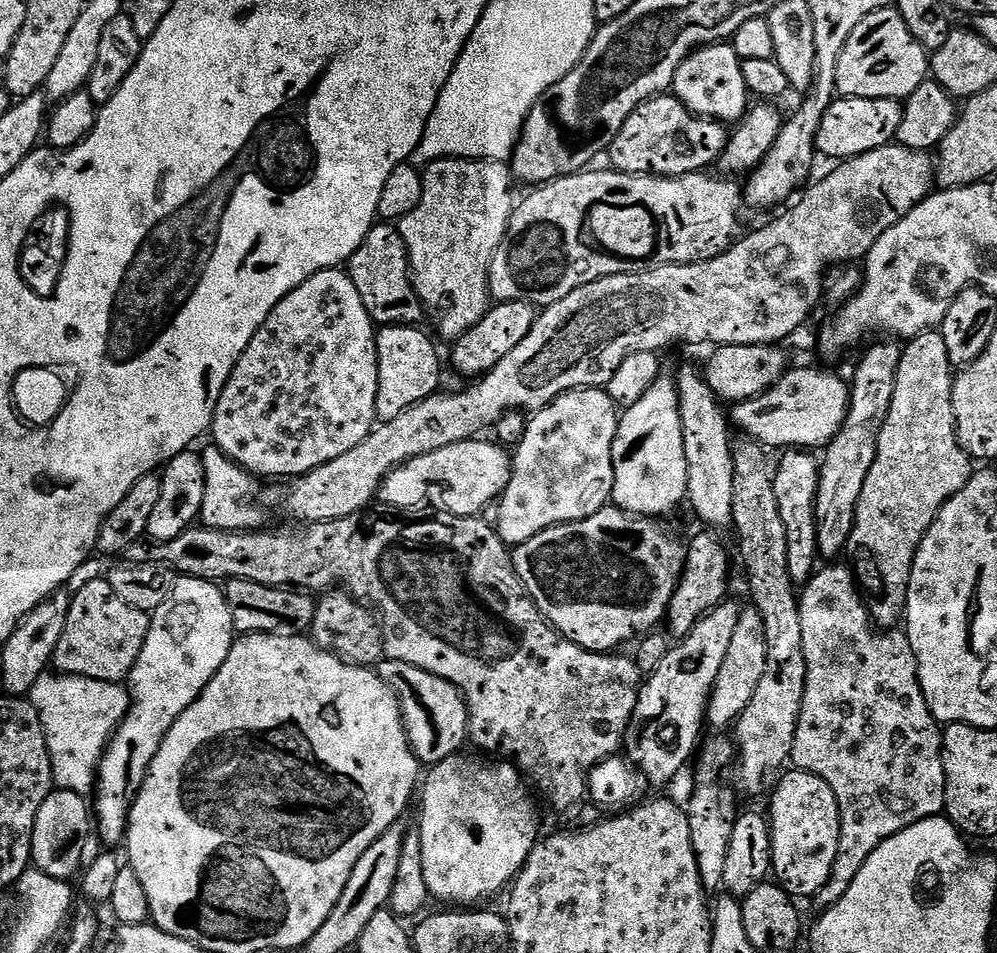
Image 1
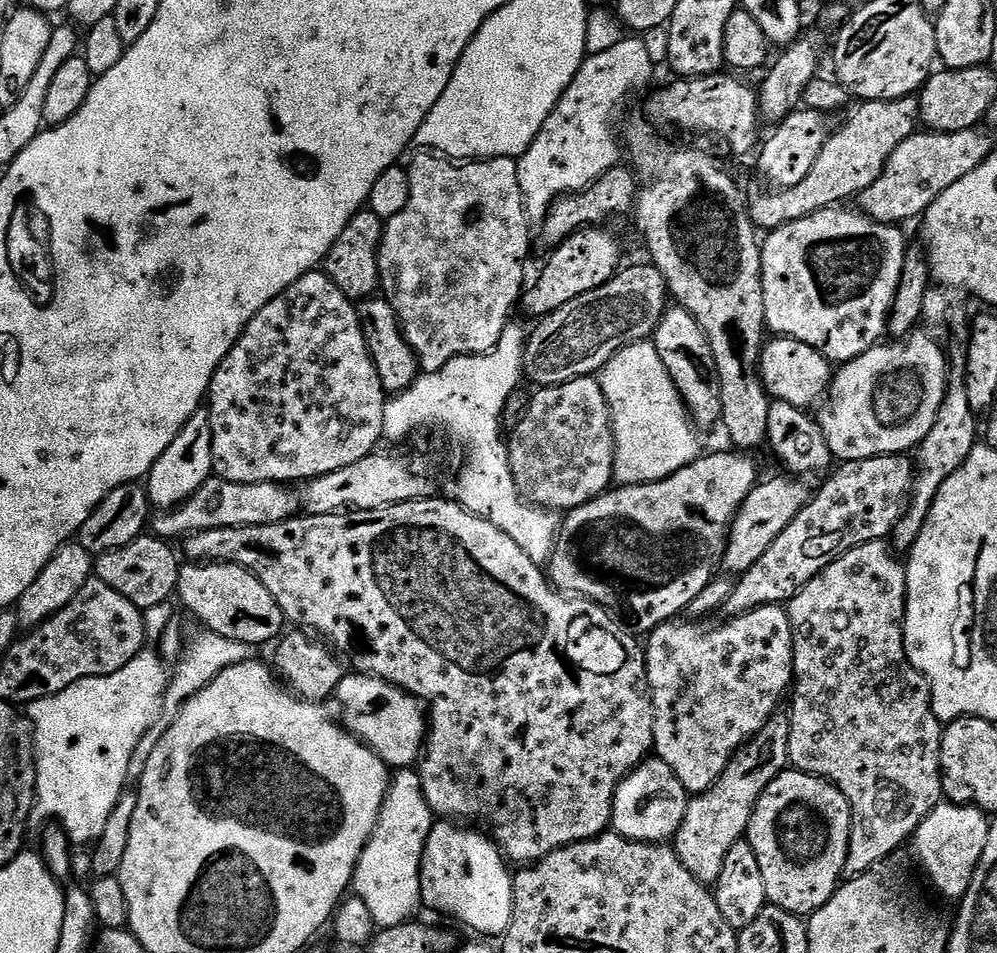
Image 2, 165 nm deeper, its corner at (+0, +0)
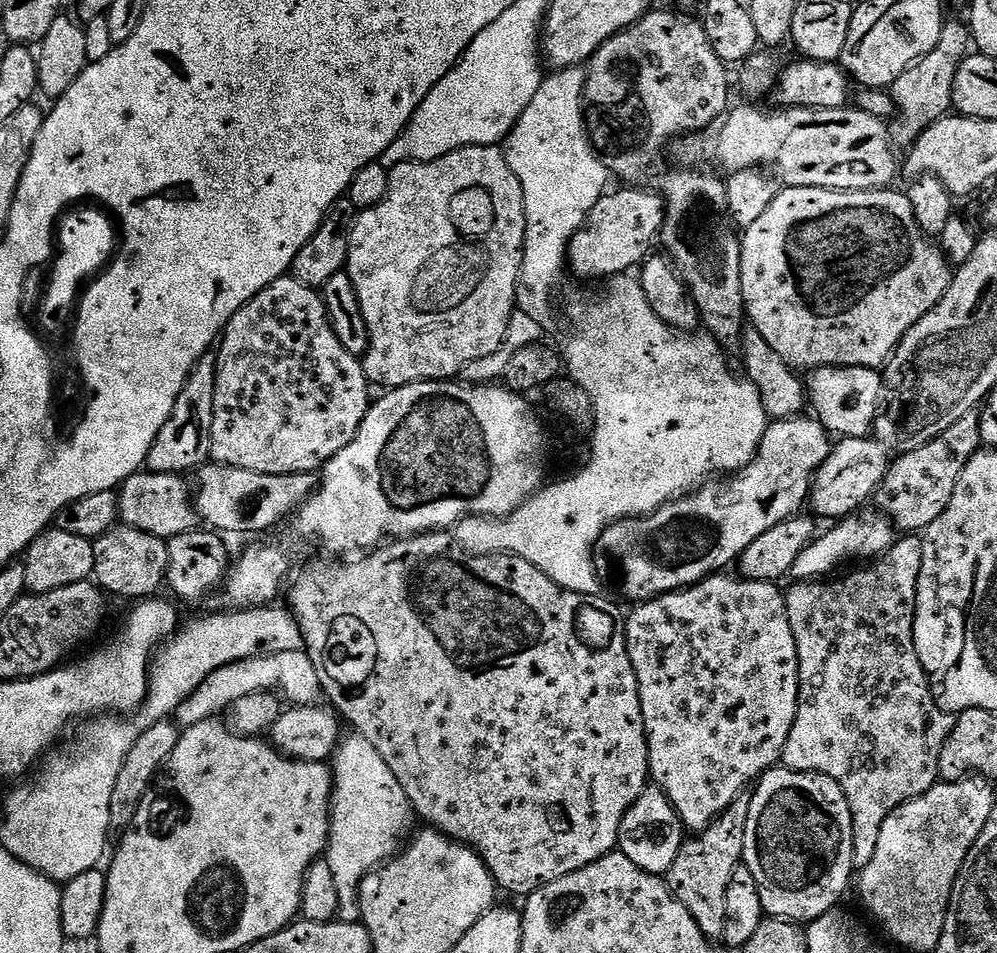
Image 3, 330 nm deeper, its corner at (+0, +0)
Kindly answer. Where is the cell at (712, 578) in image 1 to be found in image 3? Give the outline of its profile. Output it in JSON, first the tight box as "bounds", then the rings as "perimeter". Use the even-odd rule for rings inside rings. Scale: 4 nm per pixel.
{"bounds":[810,436,890,522],"perimeter":[[[846,436],[837,439],[826,462],[812,479],[810,508],[817,517],[839,522],[859,513],[864,504],[873,499],[886,478],[890,463],[890,449],[868,436]],[[864,504],[864,505],[863,505]],[[813,508],[813,509],[812,509]]]}

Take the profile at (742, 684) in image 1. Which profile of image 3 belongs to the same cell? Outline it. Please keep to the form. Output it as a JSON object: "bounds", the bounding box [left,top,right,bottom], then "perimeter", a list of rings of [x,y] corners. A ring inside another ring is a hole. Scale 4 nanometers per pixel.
{"bounds":[626,574,800,834],"perimeter":[[[736,574],[728,575],[708,576],[705,580],[693,584],[691,588],[667,592],[665,596],[637,603],[633,607],[636,609],[632,613],[629,611],[626,616],[628,653],[640,687],[644,733],[648,743],[650,780],[655,787],[664,792],[680,816],[683,827],[692,834],[701,832],[703,828],[709,828],[739,796],[745,795],[747,788],[744,787],[747,784],[755,785],[765,772],[781,763],[784,747],[790,738],[790,730],[794,726],[794,718],[798,710],[800,659],[794,642],[794,630],[790,626],[790,618],[786,610],[784,592],[776,584],[770,582],[746,580]]]}

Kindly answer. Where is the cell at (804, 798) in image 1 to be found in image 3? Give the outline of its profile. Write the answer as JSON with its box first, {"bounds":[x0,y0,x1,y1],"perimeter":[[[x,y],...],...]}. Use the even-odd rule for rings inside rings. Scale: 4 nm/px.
{"bounds":[742,766,854,922],"perimeter":[[[777,766],[760,777],[751,797],[742,862],[754,874],[754,882],[758,882],[765,913],[778,920],[811,922],[833,911],[848,883],[854,880],[852,815],[842,786],[817,772],[791,772],[789,768]]]}

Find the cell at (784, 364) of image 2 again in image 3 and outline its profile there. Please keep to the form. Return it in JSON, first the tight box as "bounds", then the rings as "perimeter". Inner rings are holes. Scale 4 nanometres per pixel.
{"bounds":[806,368,886,438],"perimeter":[[[814,368],[806,376],[806,400],[824,429],[836,438],[868,436],[873,431],[876,418],[882,411],[880,399],[886,396],[883,375],[875,368]]]}

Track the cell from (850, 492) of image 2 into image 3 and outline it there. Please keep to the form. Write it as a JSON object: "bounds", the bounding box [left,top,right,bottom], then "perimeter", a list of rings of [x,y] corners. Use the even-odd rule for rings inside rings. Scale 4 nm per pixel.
{"bounds":[874,411,981,534],"perimeter":[[[979,411],[962,414],[962,418],[958,418],[958,422],[950,426],[950,430],[942,430],[942,434],[926,442],[926,446],[918,446],[918,450],[897,455],[889,463],[886,478],[874,497],[875,507],[887,517],[893,529],[904,534],[923,533],[930,526],[930,522],[934,522],[934,518],[938,518],[938,514],[942,514],[942,510],[950,506],[950,498],[954,498],[954,486],[958,486],[958,478],[962,478],[962,470],[966,470],[966,462],[970,462],[970,458],[981,451],[981,448]]]}

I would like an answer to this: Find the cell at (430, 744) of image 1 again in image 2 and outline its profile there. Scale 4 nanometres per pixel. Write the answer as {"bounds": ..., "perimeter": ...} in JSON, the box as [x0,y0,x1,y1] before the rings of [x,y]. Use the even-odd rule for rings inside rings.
{"bounds":[334,674,429,769],"perimeter":[[[345,674],[334,700],[340,703],[343,723],[369,748],[383,758],[389,769],[412,768],[419,761],[426,743],[429,717],[425,705],[412,693],[380,676]]]}

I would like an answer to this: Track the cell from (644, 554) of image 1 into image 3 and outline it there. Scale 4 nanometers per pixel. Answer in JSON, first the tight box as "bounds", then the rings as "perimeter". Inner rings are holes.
{"bounds":[594,414,833,602],"perimeter":[[[801,414],[791,416],[788,420],[772,420],[756,456],[741,472],[705,482],[699,488],[677,496],[648,516],[615,520],[596,543],[594,559],[597,569],[607,579],[609,576],[616,580],[621,594],[631,602],[653,600],[665,596],[667,592],[691,588],[708,576],[723,573],[727,564],[735,565],[739,561],[740,555],[746,546],[750,546],[750,542],[754,542],[754,538],[766,534],[766,530],[778,526],[778,522],[786,522],[803,509],[800,508],[803,504],[805,507],[809,503],[812,479],[832,452],[833,443],[833,437],[811,415]]]}

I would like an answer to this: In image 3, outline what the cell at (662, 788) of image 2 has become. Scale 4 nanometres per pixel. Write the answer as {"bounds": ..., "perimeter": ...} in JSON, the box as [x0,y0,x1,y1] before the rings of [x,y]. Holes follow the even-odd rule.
{"bounds":[619,786,686,875],"perimeter":[[[655,786],[645,789],[623,819],[619,830],[619,851],[622,851],[639,869],[647,873],[665,875],[680,853],[686,836],[680,816],[663,791]]]}

